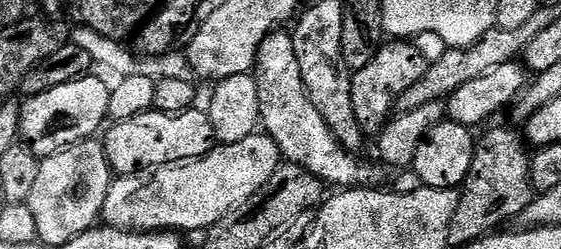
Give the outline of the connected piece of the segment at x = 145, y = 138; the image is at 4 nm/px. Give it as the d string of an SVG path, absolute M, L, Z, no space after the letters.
M152 109L143 115L129 117L129 121L114 124L107 139L102 140L112 172L116 176L132 175L147 167L187 163L191 159L199 159L202 155L209 154L217 145L213 121L206 110L199 110L183 111L180 115L166 115L163 111Z

